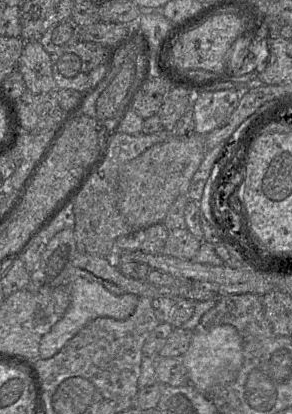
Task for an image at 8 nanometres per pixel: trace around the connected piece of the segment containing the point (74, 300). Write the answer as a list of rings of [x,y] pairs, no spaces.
[[[72,277],[68,283],[70,305],[63,317],[46,333],[40,342],[39,357],[48,359],[58,353],[85,325],[98,317],[117,320],[127,319],[136,309],[139,296],[135,294],[114,294],[102,284],[83,277]]]

